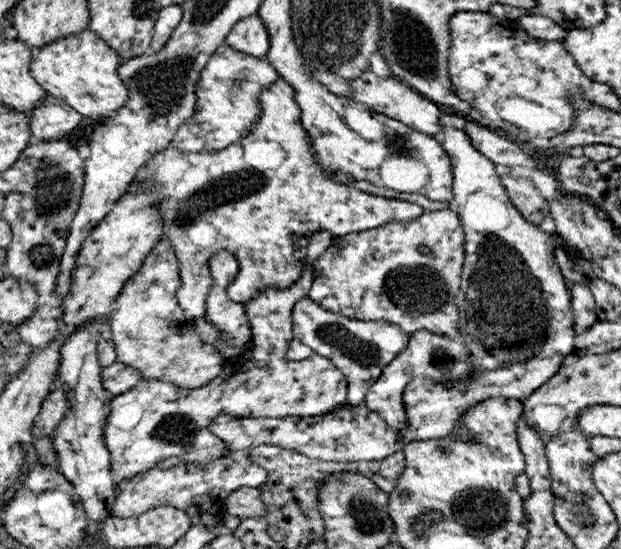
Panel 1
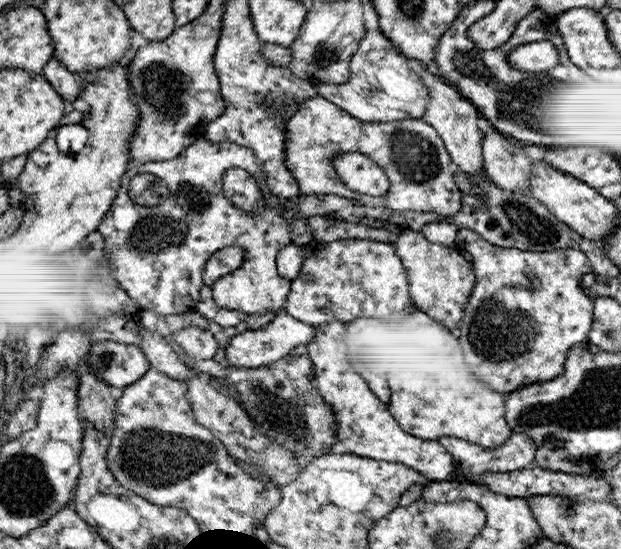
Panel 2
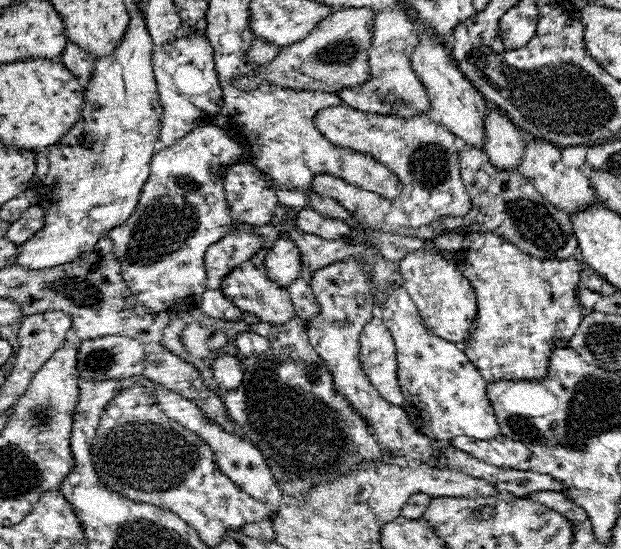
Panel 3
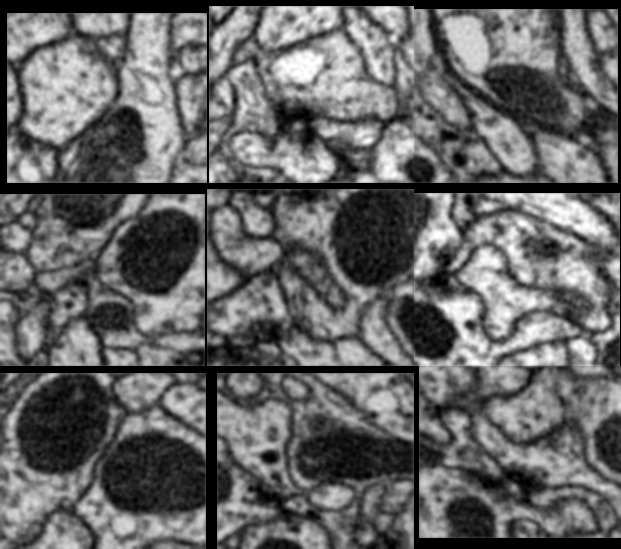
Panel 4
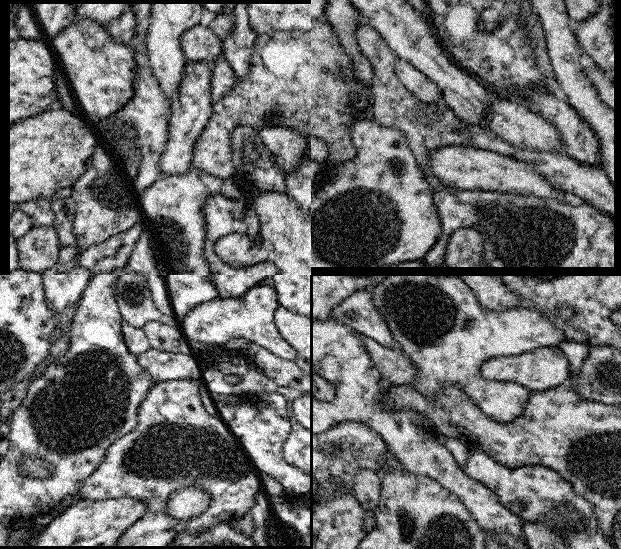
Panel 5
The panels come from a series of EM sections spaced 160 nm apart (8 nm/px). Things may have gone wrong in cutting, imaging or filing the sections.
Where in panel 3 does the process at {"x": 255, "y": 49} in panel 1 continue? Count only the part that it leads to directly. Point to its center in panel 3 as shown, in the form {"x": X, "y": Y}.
{"x": 283, "y": 19}

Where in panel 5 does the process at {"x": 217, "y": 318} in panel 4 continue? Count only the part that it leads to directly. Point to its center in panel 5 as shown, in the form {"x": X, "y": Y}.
{"x": 253, "y": 316}

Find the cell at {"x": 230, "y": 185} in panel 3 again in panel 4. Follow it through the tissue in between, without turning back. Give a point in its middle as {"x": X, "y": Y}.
{"x": 252, "y": 256}

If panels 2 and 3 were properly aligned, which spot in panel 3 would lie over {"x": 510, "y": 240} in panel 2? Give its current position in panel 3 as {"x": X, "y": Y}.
{"x": 507, "y": 246}

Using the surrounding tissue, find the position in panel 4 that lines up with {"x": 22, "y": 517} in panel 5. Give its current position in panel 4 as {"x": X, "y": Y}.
{"x": 15, "y": 526}

